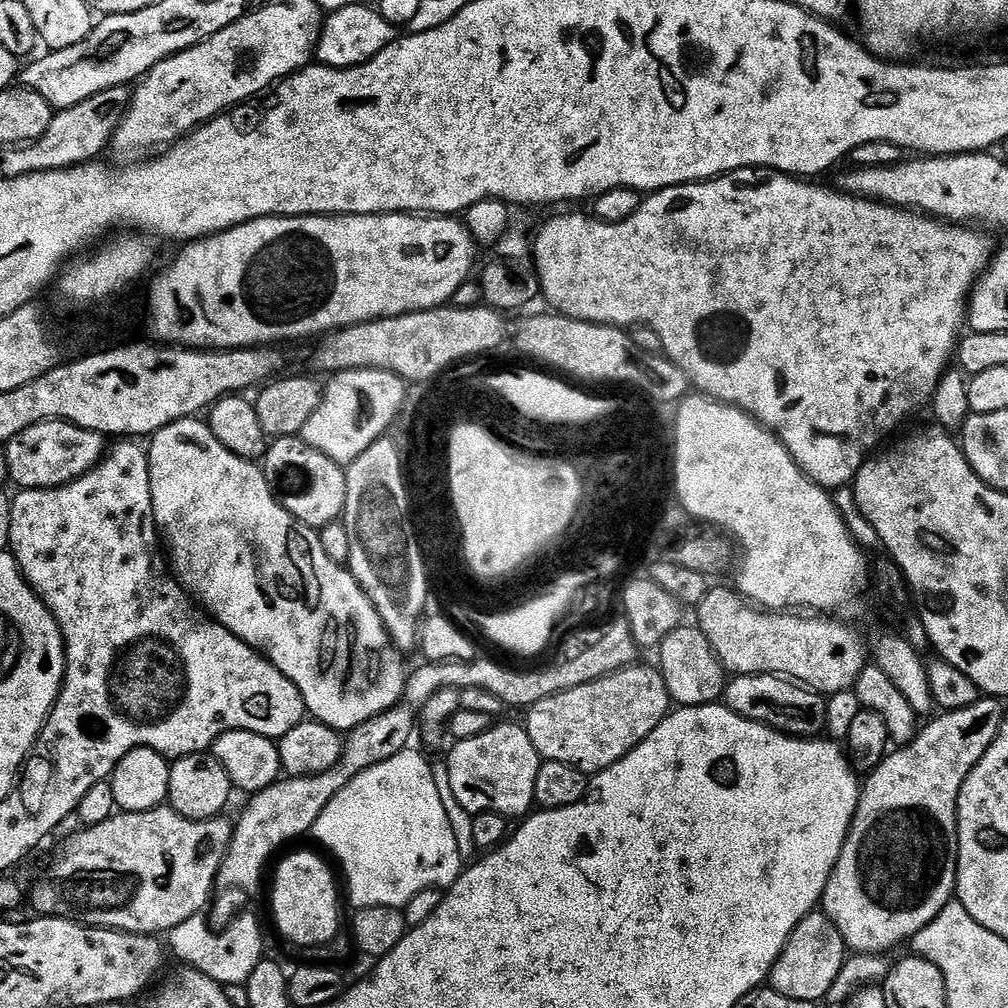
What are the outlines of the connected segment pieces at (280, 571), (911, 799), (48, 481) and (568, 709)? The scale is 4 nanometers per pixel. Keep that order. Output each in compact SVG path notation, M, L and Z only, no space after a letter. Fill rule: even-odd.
M189 418L187 420L175 420L173 424L167 424L164 428L159 428L158 431L151 437L150 443L152 445L147 445L146 451L148 453L148 465L150 466L150 490L152 491L152 505L154 506L154 518L156 519L156 527L158 529L159 535L162 537L162 544L168 547L168 552L172 555L172 568L171 571L174 573L175 579L179 581L182 585L185 592L188 593L189 596L192 597L193 601L209 617L215 619L216 623L221 624L226 630L230 630L235 636L238 637L242 642L246 642L250 647L256 649L257 652L260 653L264 659L271 662L290 683L300 691L300 696L304 700L305 709L310 713L311 719L325 724L327 728L335 728L337 732L341 734L347 734L352 731L353 728L361 728L368 721L374 720L381 715L382 709L380 709L380 704L388 704L392 703L396 706L400 703L399 700L402 700L402 689L405 687L406 680L406 668L403 668L402 665L396 664L392 669L388 672L388 680L384 680L380 685L376 688L376 664L380 664L384 660L384 651L387 650L388 644L390 645L390 637L385 629L384 623L382 622L382 618L378 614L378 610L372 604L368 595L364 592L362 586L357 582L357 580L352 576L351 571L345 565L339 564L338 562L334 562L334 558L330 558L330 554L326 554L326 550L322 546L322 542L320 541L319 531L315 528L307 528L305 524L299 524L287 510L280 505L279 499L272 487L268 482L267 476L264 475L263 467L259 463L253 462L251 460L247 460L246 458L242 458L238 454L234 454L230 450L226 450L226 446L222 446L222 442L218 442L218 438L214 438L214 434L212 433L212 429L208 427L207 423L203 419L200 418Z
M979 698L965 709L944 712L937 720L929 719L929 724L917 731L911 744L889 751L863 783L852 829L822 901L824 915L838 926L838 934L842 934L845 945L853 953L888 954L895 944L917 936L953 899L958 798L970 770L984 757L1006 718L1000 704L1003 703L996 698Z
M47 420L41 424L22 430L13 440L9 440L8 474L17 489L61 488L70 484L100 463L106 452L105 437L98 432L79 428L64 420Z
M629 666L613 670L609 676L603 676L594 682L574 686L570 690L559 692L550 698L542 698L542 702L527 709L528 737L530 742L534 742L534 750L538 750L541 761L566 762L566 766L574 766L579 772L595 774L605 772L607 768L614 766L622 758L626 758L626 754L630 754L630 750L637 748L668 715L670 697L660 670L655 667L653 667L654 669L636 667Z

